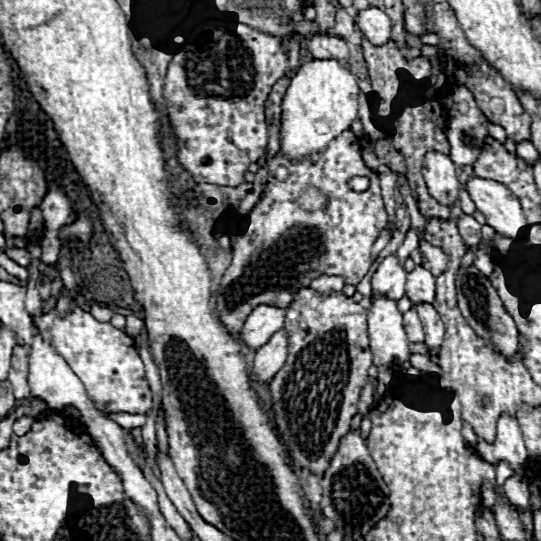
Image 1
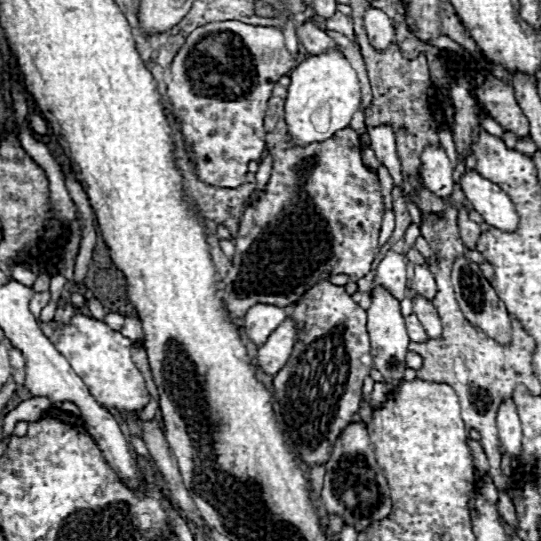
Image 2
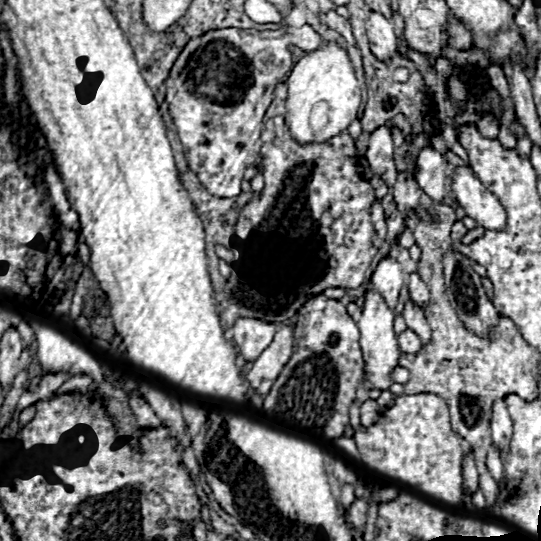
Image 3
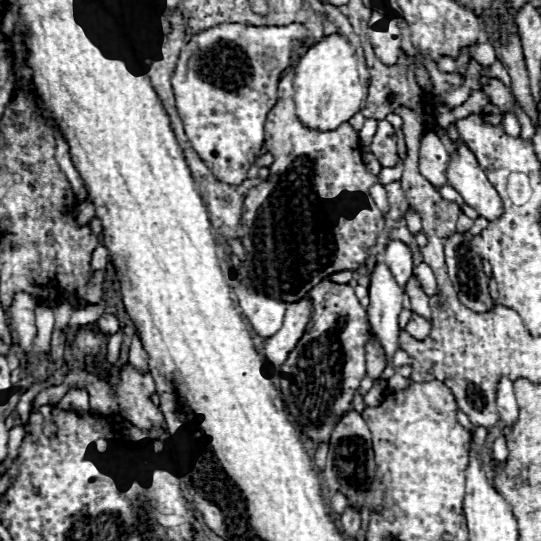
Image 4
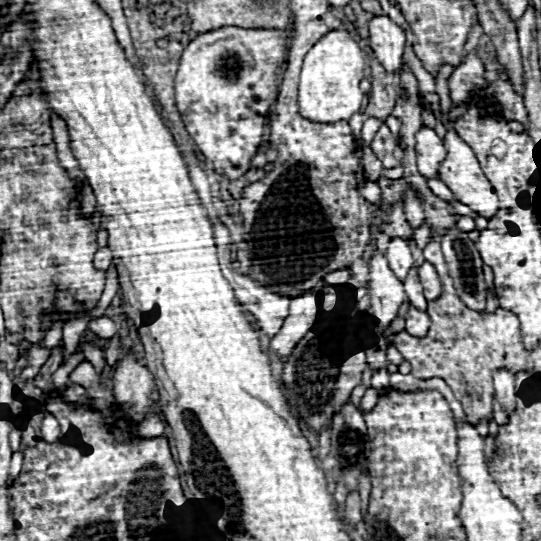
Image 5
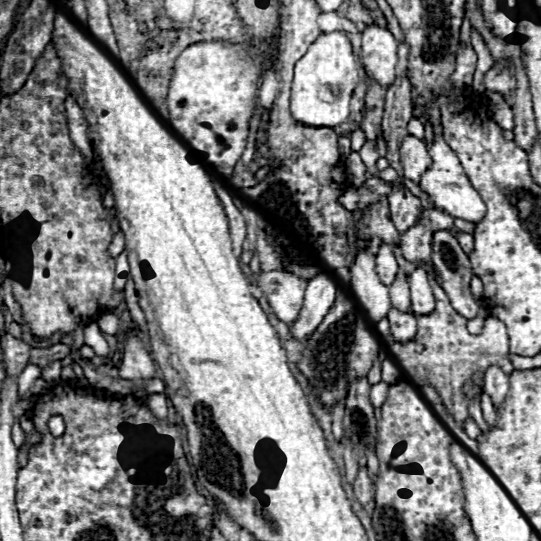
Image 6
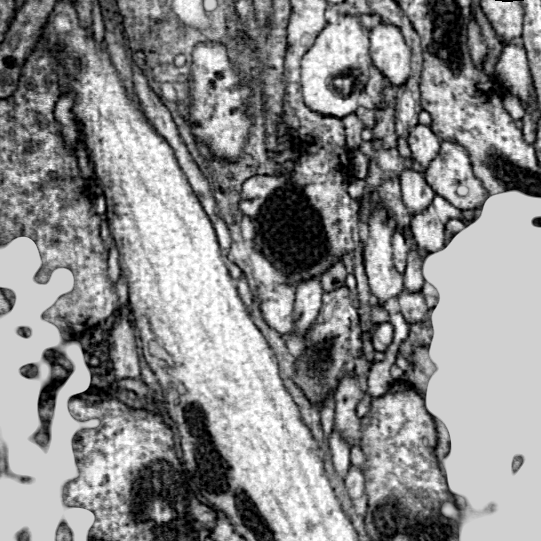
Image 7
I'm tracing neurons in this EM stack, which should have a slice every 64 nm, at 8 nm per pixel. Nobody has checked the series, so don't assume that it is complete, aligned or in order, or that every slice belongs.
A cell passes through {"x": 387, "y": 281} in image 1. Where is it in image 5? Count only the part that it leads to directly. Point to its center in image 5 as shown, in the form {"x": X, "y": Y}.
{"x": 399, "y": 256}

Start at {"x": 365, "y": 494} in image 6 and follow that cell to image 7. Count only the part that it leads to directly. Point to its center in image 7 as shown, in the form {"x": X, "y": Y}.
{"x": 355, "y": 483}

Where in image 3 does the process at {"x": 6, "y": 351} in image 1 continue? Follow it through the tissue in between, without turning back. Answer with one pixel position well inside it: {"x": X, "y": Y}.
{"x": 11, "y": 347}

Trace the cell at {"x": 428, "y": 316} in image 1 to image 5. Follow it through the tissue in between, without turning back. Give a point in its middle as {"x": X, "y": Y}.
{"x": 415, "y": 291}

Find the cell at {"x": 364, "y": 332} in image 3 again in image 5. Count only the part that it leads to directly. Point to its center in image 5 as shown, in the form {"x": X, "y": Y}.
{"x": 387, "y": 293}

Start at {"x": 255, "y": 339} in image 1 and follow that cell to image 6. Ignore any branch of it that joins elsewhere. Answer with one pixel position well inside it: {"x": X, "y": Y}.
{"x": 285, "y": 292}

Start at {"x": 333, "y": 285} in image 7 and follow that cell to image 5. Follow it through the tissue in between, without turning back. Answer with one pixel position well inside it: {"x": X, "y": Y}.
{"x": 341, "y": 277}

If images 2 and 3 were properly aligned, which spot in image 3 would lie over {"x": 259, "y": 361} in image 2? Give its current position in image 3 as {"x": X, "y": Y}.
{"x": 247, "y": 384}

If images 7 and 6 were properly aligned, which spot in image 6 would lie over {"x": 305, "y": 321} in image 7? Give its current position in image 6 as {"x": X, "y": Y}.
{"x": 319, "y": 309}

